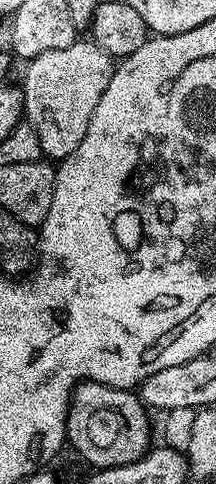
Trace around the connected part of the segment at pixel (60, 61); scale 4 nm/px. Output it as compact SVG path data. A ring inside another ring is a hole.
M88 38L77 39L63 50L46 50L46 54L27 61L22 83L23 115L38 134L40 151L49 161L65 160L78 150L78 142L86 138L94 106L102 98L102 90L110 86L113 67L113 57Z

